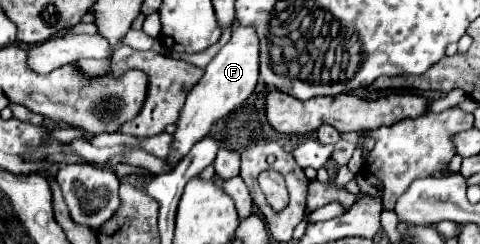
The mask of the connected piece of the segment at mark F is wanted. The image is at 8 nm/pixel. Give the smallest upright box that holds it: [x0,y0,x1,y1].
[167,26,259,168]

